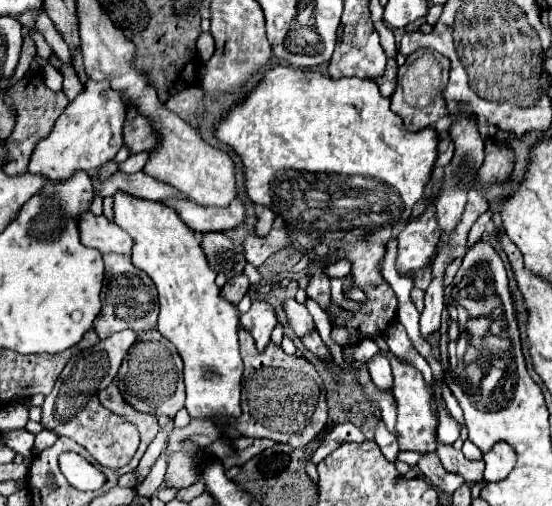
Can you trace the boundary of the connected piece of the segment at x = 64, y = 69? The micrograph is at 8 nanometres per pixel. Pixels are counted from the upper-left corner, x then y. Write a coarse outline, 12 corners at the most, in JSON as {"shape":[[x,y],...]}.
{"shape":[[56,54],[48,62],[64,76],[64,94],[72,102],[84,84],[72,64],[60,62]]}

